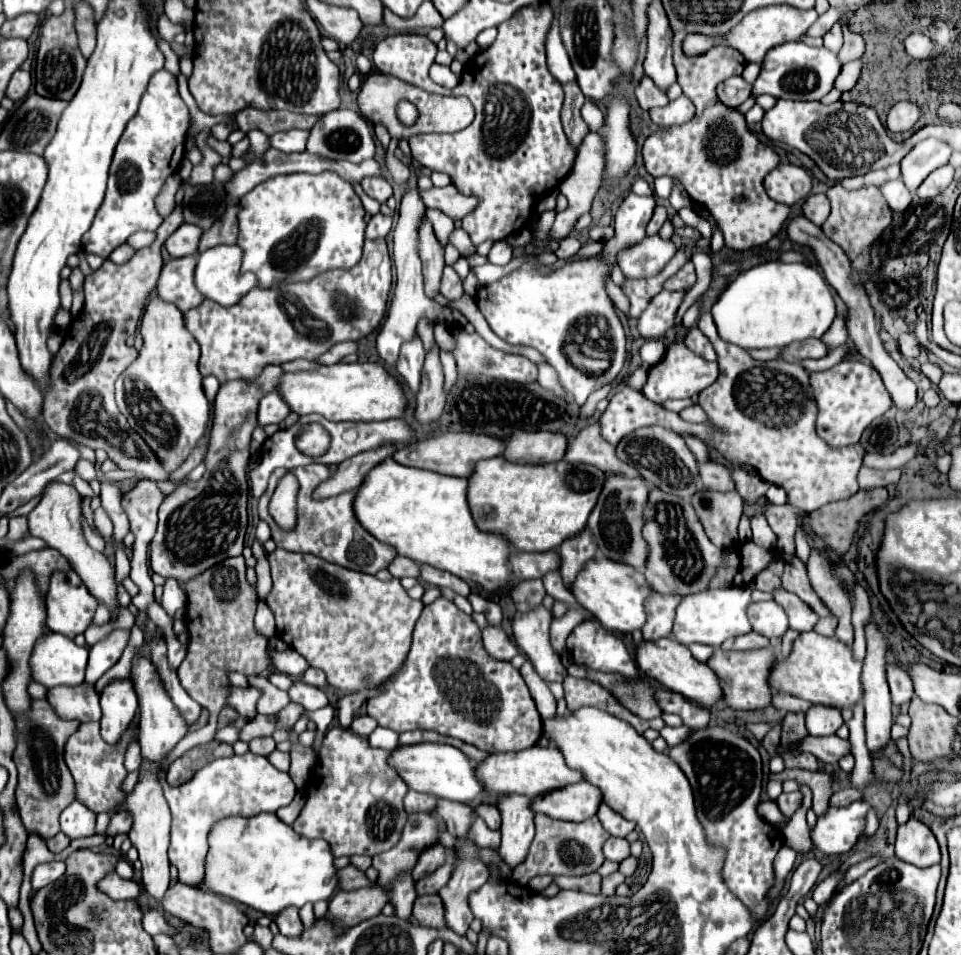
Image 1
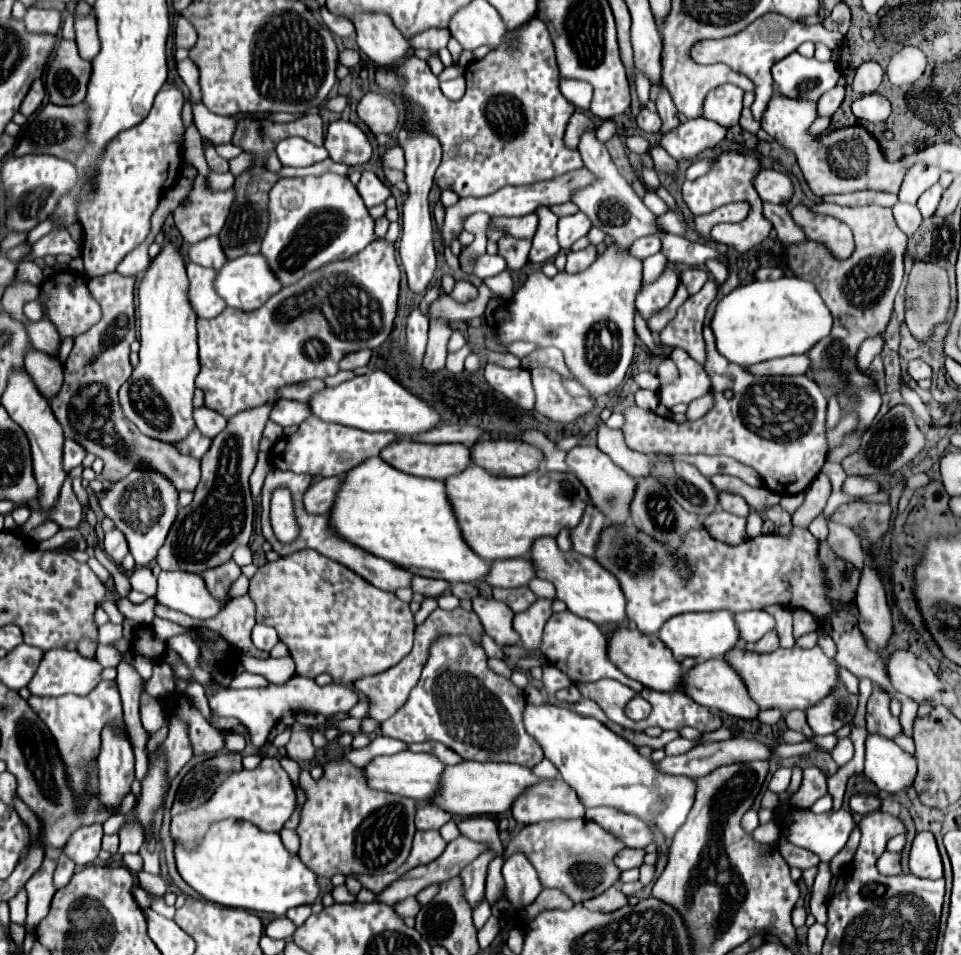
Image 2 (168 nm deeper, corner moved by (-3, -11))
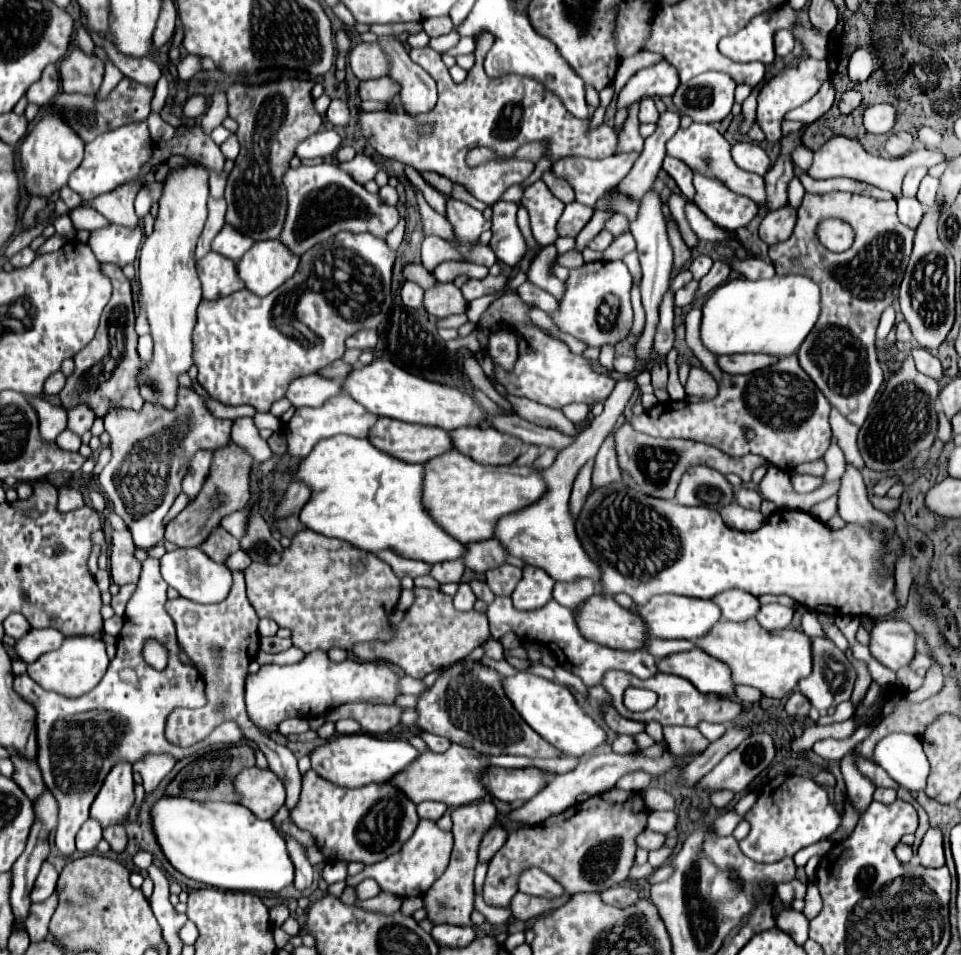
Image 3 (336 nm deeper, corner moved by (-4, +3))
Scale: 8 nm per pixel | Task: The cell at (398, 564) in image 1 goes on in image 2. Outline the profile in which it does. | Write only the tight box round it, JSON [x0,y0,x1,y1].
[412,576,450,598]

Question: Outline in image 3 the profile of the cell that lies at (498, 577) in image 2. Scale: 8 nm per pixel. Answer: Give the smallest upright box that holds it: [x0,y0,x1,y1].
[465,540,507,574]

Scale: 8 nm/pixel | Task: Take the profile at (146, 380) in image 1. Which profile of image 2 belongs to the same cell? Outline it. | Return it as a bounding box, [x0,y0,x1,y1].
[120,242,200,442]

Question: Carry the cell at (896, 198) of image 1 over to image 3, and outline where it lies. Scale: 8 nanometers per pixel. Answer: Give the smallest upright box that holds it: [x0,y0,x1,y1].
[897,196,925,228]

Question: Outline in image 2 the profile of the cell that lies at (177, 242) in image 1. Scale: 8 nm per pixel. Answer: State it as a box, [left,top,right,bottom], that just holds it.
[188,236,228,268]

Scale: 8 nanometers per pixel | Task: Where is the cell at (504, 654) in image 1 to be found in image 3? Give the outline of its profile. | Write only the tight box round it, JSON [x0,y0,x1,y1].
[485,640,503,660]

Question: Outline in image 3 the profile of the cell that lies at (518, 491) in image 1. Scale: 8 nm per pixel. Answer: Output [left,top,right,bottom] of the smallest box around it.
[423,450,547,544]

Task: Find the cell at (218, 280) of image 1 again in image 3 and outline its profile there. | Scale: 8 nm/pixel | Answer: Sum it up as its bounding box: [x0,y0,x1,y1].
[237,240,299,296]

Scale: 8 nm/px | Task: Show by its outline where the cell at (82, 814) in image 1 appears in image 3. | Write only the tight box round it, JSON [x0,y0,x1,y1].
[77,818,101,854]

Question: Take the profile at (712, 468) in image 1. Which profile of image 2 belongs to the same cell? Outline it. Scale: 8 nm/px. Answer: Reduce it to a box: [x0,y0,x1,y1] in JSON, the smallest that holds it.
[720,492,750,516]

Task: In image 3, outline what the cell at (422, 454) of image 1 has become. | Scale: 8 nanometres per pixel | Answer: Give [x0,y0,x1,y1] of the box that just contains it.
[369,418,455,464]

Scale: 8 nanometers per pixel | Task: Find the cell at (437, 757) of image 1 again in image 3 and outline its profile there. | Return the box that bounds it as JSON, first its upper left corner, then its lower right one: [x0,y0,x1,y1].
[311,734,421,788]

